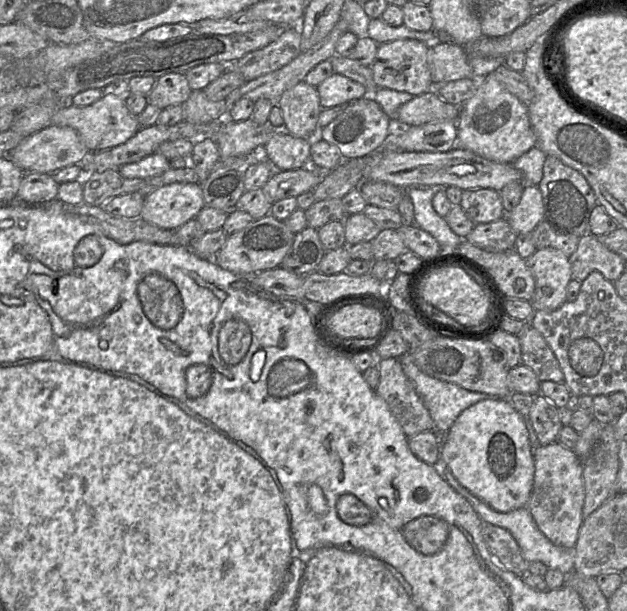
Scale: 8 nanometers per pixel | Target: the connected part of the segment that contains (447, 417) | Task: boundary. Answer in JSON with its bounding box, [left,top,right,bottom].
[400,352,490,434]

